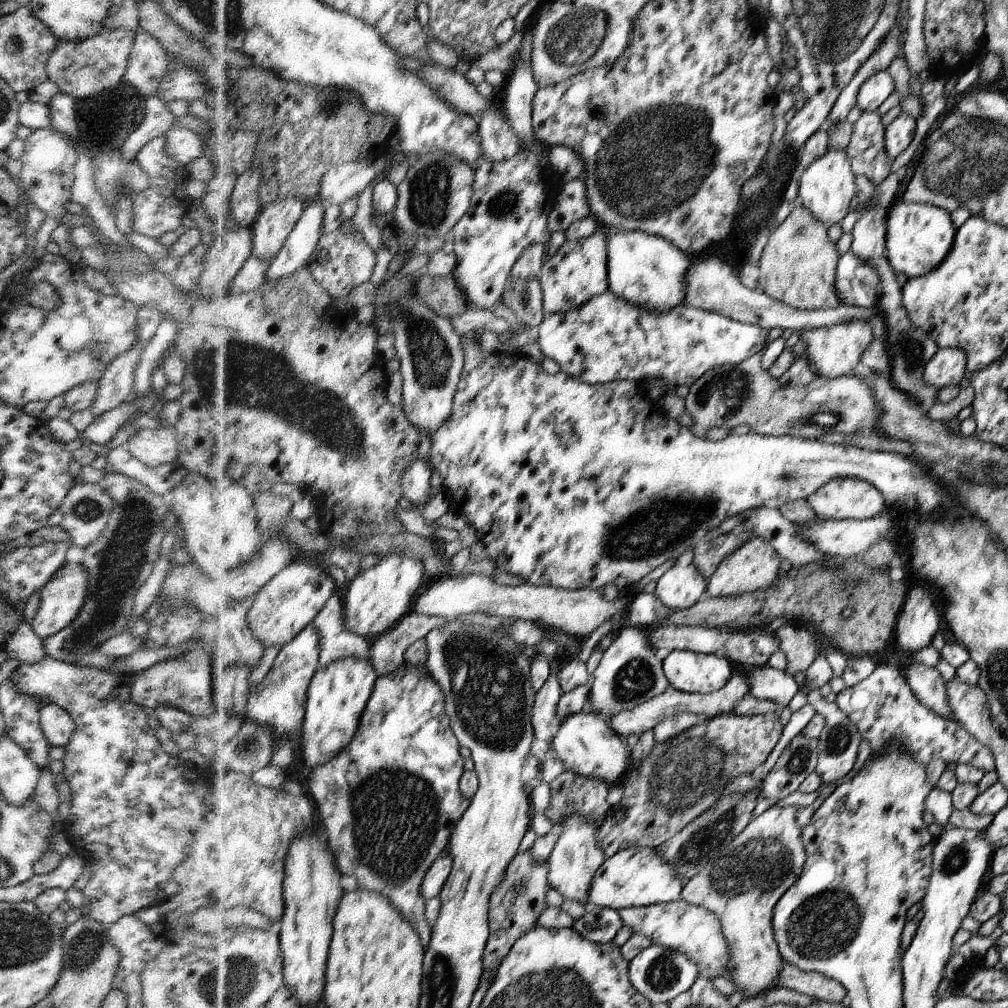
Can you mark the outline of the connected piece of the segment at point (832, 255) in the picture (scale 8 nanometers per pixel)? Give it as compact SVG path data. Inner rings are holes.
M797 204L788 218L769 235L755 272L758 287L770 298L792 306L796 310L836 309L841 304L840 296L836 292L836 270L839 266L839 258L837 244L832 242L829 229L815 218L810 210Z

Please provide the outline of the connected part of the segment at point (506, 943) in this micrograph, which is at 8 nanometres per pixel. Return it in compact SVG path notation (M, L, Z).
M530 848L520 856L516 856L510 864L508 869L504 872L504 880L500 882L500 886L492 892L490 909L488 910L488 916L490 916L490 930L491 937L488 938L487 950L484 950L484 971L488 970L491 975L491 982L489 986L492 986L494 977L501 965L503 959L509 954L514 943L525 933L530 932L532 928L536 928L536 920L538 916L542 914L542 910L548 906L546 902L547 893L550 892L550 882L548 882L548 860L544 862L536 862L532 856L530 856Z

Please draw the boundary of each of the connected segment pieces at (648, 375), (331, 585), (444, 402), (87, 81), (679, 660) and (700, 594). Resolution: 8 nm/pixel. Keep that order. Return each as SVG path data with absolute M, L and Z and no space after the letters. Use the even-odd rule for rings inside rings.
M612 290L596 294L595 298L590 298L583 306L569 312L546 315L537 328L537 344L542 355L554 360L565 374L588 384L606 384L620 380L654 383L657 378L663 378L671 386L690 387L713 369L725 365L740 365L759 354L768 336L768 332L756 324L740 323L704 308L680 304L666 312L652 312L644 306L626 302Z
M294 562L282 570L251 603L249 620L257 640L265 647L281 646L294 642L319 618L320 612L338 589L336 580L320 566L308 562Z
M400 270L392 275L388 275L387 284L382 284L378 290L378 297L375 300L376 314L391 318L391 327L396 334L396 349L401 360L401 372L405 379L404 384L404 410L410 422L422 432L432 435L438 432L444 424L450 422L454 416L454 406L456 406L456 394L458 393L460 382L464 373L464 340L460 336L450 318L441 316L424 300L418 298L418 275L402 274Z
M103 27L92 38L80 42L59 41L58 48L50 54L46 64L48 79L53 81L63 94L73 98L95 96L100 90L114 88L126 73L135 36L135 31L132 30L108 30Z
M690 650L671 651L663 661L668 683L684 693L715 693L726 685L734 670L730 660L721 655Z
M694 563L674 565L660 577L654 594L668 609L685 610L704 598L707 580Z

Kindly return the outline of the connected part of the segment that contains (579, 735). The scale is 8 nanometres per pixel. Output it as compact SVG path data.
M574 712L562 718L556 737L551 744L558 757L564 762L566 771L586 778L598 778L610 787L619 784L625 774L630 771L630 753L623 736L616 734L608 722L596 716L594 712Z

